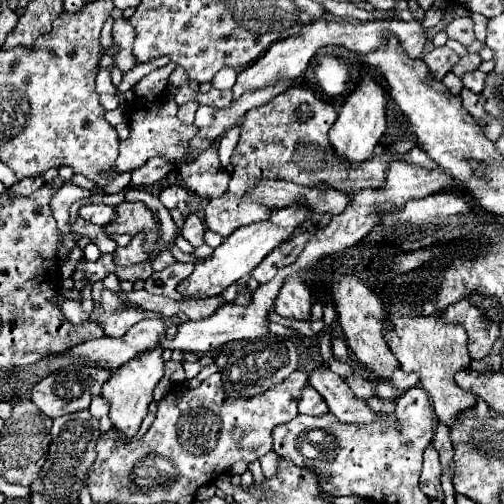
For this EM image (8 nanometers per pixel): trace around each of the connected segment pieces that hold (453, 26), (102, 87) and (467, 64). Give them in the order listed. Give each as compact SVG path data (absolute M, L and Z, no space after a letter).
M456 18L448 24L448 36L452 40L458 40L460 44L468 46L472 44L476 38L474 38L474 24L472 24L472 18Z
M100 70L98 72L98 76L96 76L96 92L98 94L118 94L118 90L116 90L116 86L112 84L112 74L110 74L110 70Z
M466 54L466 56L462 56L462 58L458 60L458 64L452 68L452 72L454 72L456 76L462 76L462 74L466 74L466 72L478 68L478 66L480 66L480 56L478 56L478 54Z

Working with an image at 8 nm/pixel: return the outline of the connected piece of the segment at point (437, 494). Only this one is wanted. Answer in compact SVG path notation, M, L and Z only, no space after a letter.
M428 446L424 450L424 466L422 466L422 476L420 476L420 490L428 498L444 502L444 492L442 492L442 486L440 486L440 476L442 476L442 468L440 468L438 452L432 446Z

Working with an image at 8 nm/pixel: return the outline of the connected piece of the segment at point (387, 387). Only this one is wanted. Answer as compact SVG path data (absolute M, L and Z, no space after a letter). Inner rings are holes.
M387 381L380 382L376 387L377 395L380 399L385 401L392 401L398 397L398 391ZM385 383L385 384L382 384Z

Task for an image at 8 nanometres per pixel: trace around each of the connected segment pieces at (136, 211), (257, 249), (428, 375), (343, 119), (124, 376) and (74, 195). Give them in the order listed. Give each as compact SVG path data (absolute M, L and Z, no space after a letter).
M124 201L117 205L116 216L106 226L106 234L132 234L132 236L136 236L138 232L144 232L142 248L146 250L148 256L152 256L156 250L158 238L160 238L160 228L158 228L156 216L141 201Z
M288 206L288 208L278 208L274 210L274 214L270 214L270 220L266 222L256 222L244 228L238 228L230 238L226 238L208 258L200 260L194 264L194 272L182 280L178 284L178 292L184 298L210 298L210 296L218 296L222 294L228 286L232 286L234 282L242 280L244 276L248 276L280 242L284 242L296 226L300 226L306 216L310 216L312 212L306 206Z
M412 304L390 306L390 308L386 308L386 312L388 312L388 320L392 324L392 330L386 334L386 342L392 350L392 354L396 356L398 364L404 372L416 372L420 376L420 386L428 392L438 422L452 428L462 412L476 406L476 398L472 398L474 394L462 390L454 382L454 374L460 370L468 370L468 366L472 362L472 358L466 350L468 336L466 336L464 326L444 324L438 316L424 318L418 314L418 308Z
M364 76L360 86L344 100L338 120L330 130L330 142L334 146L334 152L340 154L342 158L348 158L350 162L364 162L374 154L374 148L382 138L384 130L386 130L386 92L376 78Z
M156 346L144 354L134 356L130 362L126 362L122 368L118 368L102 386L102 396L110 402L110 418L112 424L122 430L128 438L134 438L142 420L148 414L148 404L152 402L152 390L158 384L158 380L164 376L164 360L162 360L162 348Z
M64 184L52 198L52 212L54 212L54 220L58 222L58 228L62 232L70 232L70 206L78 200L84 200L84 198L90 198L92 192L90 190L84 190L84 188L78 188L76 184Z

